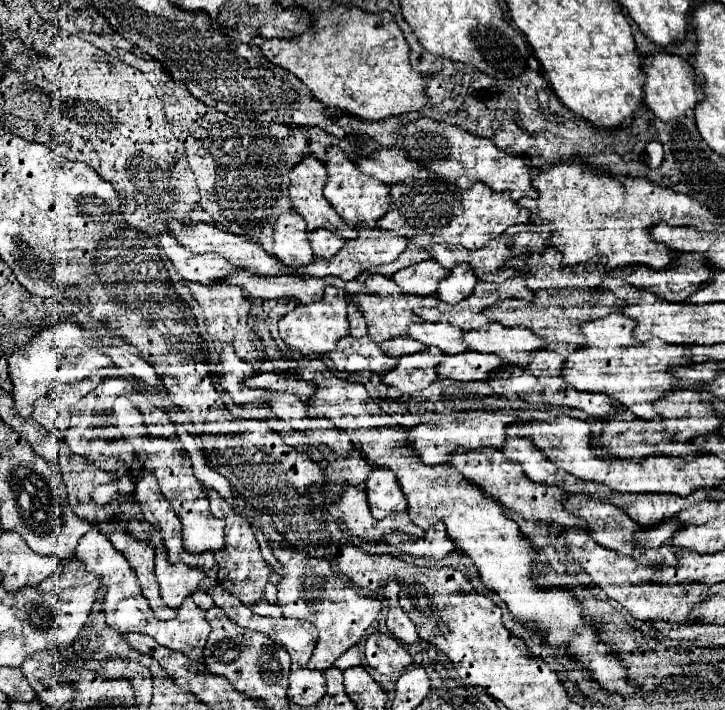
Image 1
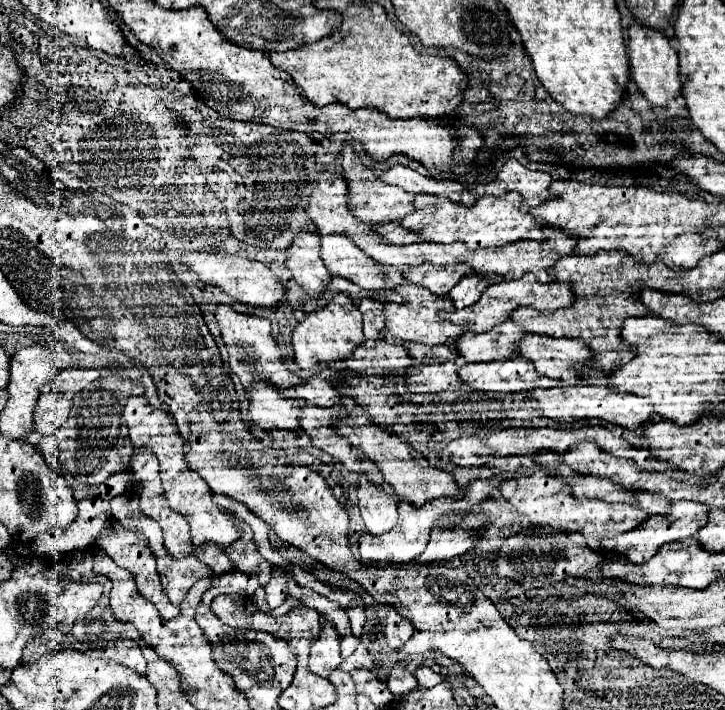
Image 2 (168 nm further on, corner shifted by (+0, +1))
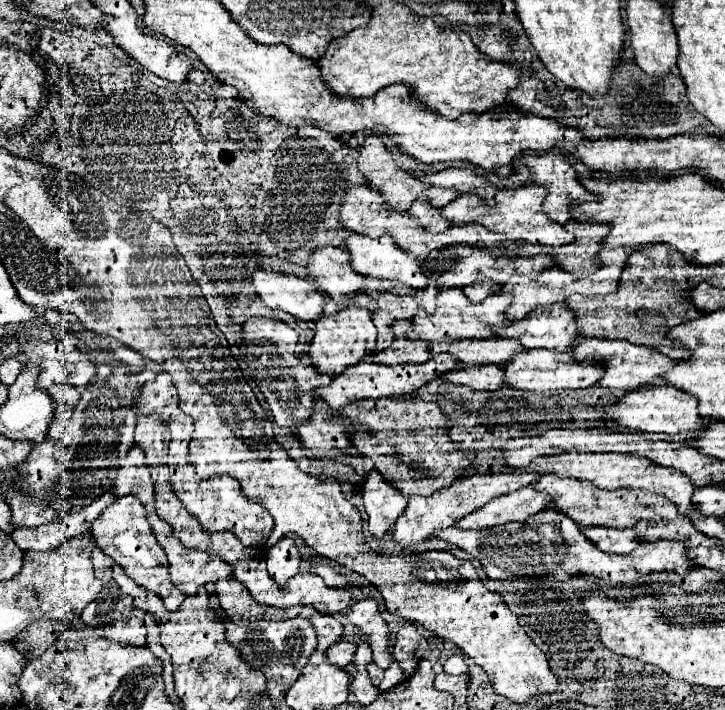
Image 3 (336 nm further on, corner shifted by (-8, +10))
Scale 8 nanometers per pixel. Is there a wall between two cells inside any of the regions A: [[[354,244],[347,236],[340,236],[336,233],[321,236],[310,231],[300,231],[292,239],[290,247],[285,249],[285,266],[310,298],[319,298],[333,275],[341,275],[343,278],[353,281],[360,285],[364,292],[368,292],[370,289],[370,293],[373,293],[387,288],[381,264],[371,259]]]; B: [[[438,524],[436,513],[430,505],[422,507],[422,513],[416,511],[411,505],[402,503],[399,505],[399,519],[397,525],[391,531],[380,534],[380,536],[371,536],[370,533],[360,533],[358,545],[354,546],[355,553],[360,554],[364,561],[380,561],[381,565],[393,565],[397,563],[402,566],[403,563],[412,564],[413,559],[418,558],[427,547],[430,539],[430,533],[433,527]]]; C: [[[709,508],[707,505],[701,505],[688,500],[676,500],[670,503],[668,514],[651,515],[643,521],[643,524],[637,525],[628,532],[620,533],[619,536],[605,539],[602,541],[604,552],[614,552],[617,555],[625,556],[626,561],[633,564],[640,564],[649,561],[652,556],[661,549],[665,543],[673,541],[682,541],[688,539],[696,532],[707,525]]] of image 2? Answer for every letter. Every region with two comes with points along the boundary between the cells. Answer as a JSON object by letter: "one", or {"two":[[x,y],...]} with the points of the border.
{"A":{"two":[[321,236],[318,251],[319,257],[332,275]]},"B":"one","C":"one"}

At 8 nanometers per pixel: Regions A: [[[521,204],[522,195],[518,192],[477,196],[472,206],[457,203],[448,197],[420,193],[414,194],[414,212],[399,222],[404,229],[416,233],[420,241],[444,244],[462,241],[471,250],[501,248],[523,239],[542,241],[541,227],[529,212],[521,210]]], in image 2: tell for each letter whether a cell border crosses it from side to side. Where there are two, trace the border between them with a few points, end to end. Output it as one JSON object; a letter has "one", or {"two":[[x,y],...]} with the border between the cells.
{"A":"one"}

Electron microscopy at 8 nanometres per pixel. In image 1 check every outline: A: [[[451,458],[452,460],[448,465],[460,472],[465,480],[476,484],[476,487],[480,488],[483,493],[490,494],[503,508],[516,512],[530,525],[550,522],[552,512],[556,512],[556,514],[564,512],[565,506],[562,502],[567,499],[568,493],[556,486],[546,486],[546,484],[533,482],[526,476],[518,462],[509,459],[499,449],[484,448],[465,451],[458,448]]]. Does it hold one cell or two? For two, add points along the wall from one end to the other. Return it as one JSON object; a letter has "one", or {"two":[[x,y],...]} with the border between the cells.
{"A":"one"}

